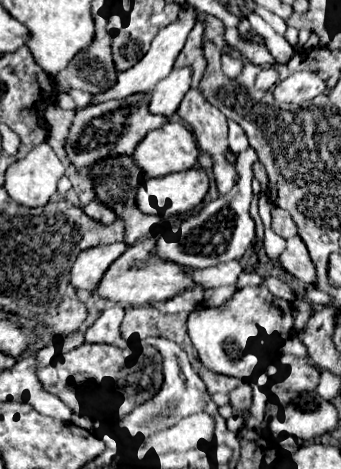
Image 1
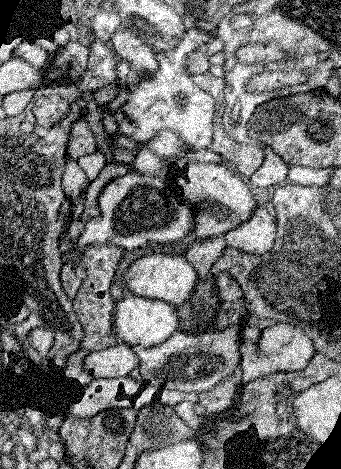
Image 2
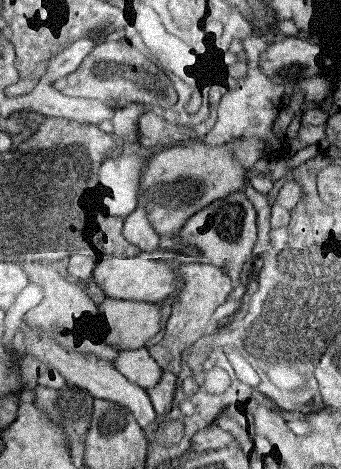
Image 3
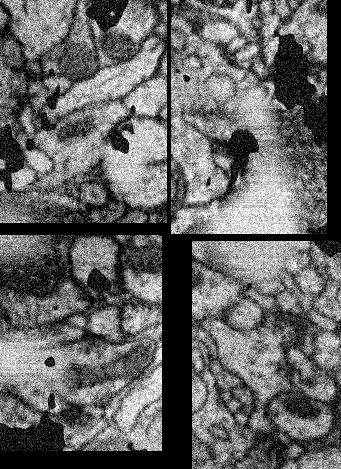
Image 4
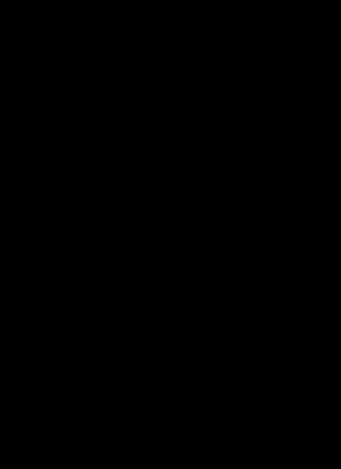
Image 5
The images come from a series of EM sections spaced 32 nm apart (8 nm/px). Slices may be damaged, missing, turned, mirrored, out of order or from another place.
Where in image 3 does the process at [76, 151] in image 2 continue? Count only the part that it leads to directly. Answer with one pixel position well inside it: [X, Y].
[289, 195]

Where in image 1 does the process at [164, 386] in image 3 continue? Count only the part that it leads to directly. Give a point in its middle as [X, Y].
[193, 53]

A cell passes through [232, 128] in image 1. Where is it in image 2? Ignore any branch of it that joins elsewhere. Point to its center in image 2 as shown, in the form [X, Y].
[71, 283]

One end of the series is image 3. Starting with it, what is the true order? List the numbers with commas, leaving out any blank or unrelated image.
3, 4, 2, 1

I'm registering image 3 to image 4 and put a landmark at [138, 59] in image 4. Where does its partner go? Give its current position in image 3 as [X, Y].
[132, 407]

